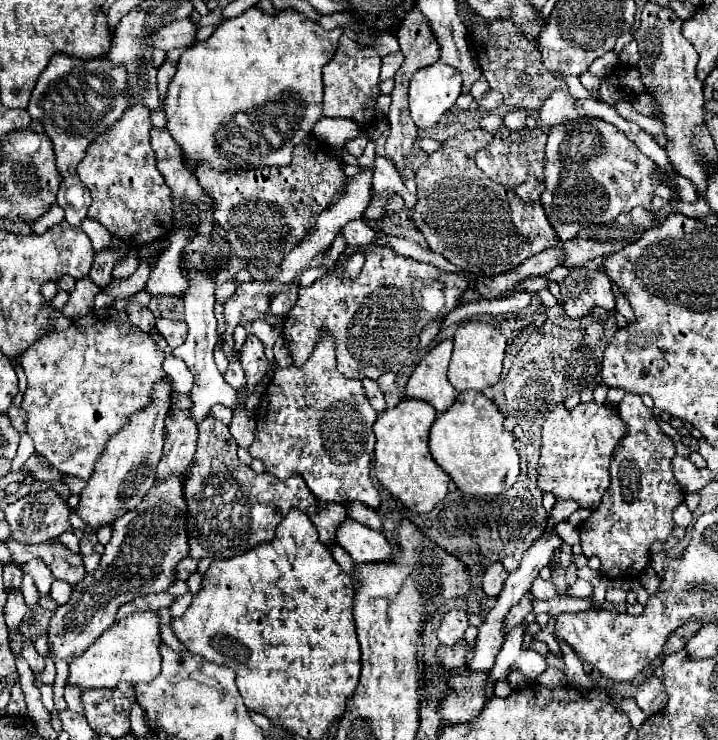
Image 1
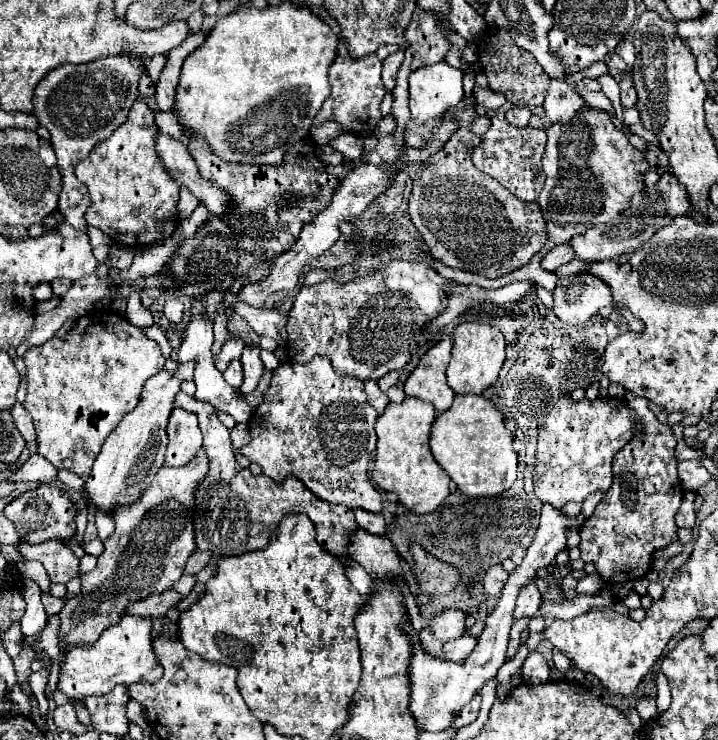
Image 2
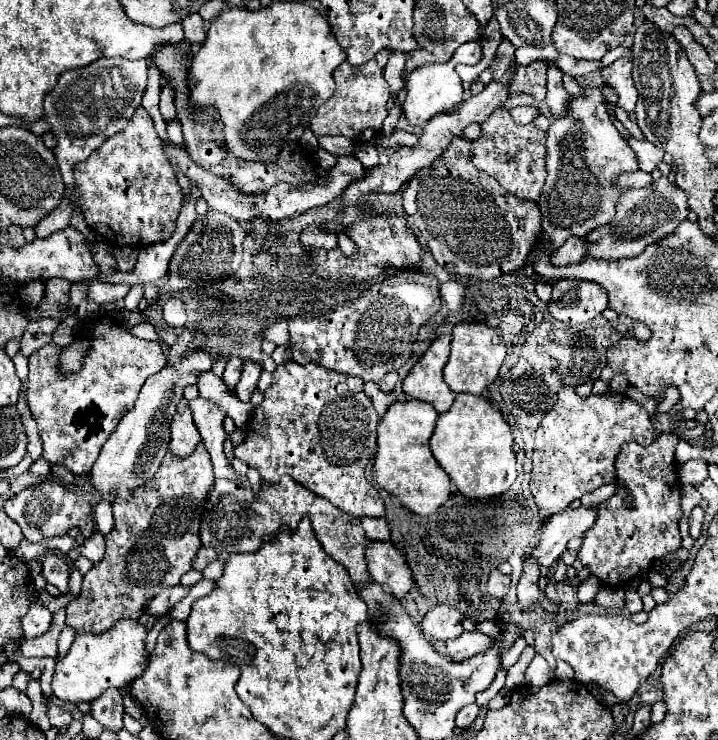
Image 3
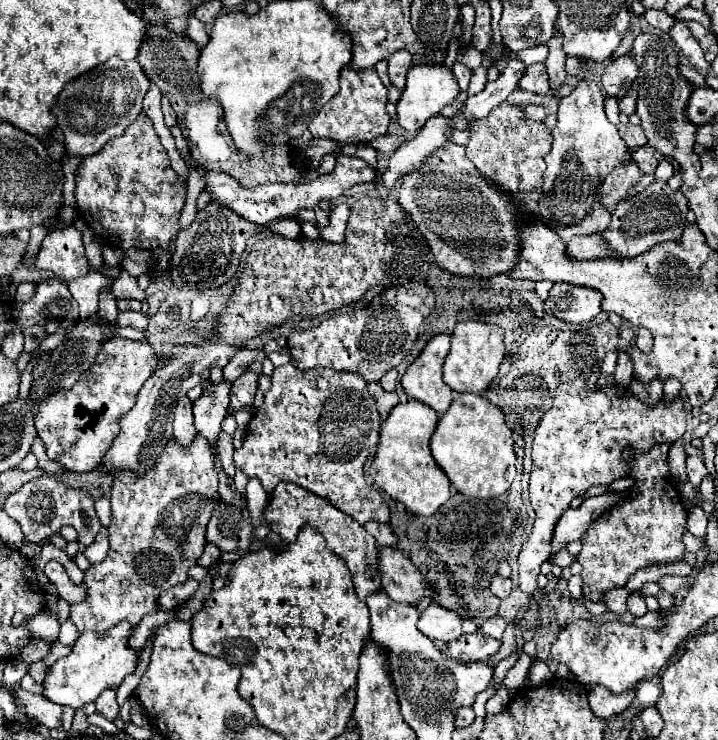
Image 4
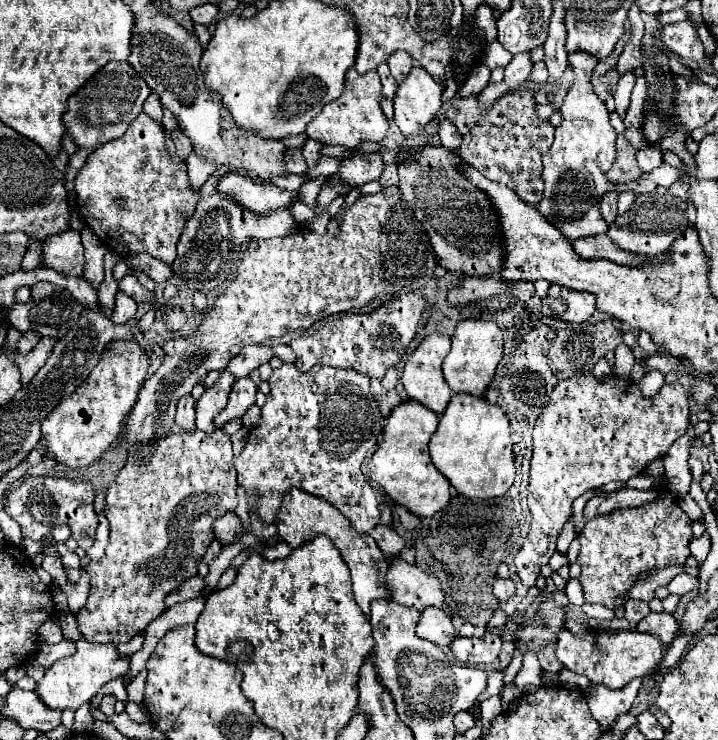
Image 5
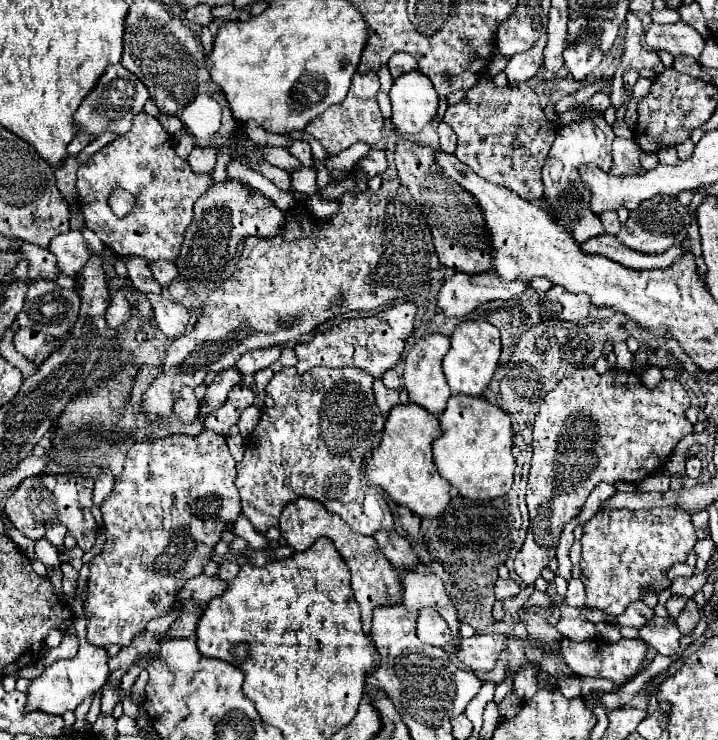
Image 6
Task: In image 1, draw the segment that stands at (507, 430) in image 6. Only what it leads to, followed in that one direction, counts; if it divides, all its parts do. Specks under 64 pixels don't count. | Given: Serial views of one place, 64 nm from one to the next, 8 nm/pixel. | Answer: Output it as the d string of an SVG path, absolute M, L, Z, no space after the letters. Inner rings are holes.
M470 390L458 394L456 402L446 412L436 416L430 430L430 452L436 464L464 494L502 494L516 482L520 474L514 434L504 428L504 414L482 392Z

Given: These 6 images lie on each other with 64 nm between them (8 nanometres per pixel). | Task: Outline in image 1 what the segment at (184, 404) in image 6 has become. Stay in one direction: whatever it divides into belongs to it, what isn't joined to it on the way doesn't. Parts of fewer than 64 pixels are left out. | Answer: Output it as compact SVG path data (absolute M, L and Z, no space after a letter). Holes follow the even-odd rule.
M170 410L166 418L166 444L158 464L158 480L164 480L170 472L184 472L194 460L198 424L188 410Z

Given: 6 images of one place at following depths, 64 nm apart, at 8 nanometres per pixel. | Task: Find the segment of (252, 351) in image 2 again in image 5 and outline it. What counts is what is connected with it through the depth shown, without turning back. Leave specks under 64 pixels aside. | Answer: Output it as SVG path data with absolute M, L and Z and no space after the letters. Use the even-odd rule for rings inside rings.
M250 376L248 378L238 378L234 382L234 386L232 386L232 392L230 392L226 408L220 414L216 414L214 426L222 428L226 422L230 422L234 418L242 418L244 412L254 404L254 396L256 396L254 380Z

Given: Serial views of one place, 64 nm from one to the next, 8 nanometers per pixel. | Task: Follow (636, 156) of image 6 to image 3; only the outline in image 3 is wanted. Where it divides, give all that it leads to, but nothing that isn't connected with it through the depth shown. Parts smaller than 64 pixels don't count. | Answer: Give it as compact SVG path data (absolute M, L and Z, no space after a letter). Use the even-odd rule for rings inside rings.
M636 170L636 172L624 172L622 176L618 176L614 180L614 184L622 190L632 190L632 188L642 188L642 186L648 186L652 182L652 176L642 172L642 170Z

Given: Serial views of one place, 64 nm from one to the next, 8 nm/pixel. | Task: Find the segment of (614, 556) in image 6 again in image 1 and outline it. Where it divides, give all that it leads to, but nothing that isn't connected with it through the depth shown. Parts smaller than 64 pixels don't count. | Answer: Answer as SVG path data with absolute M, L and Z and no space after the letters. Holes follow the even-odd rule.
M628 394L618 404L618 410L628 426L628 434L612 454L612 482L602 502L580 526L580 544L586 558L600 558L600 572L606 578L636 580L648 564L650 546L656 540L666 542L672 536L672 512L684 500L684 492L672 476L672 456L676 454L674 442L660 430L652 410L646 408L636 394Z

